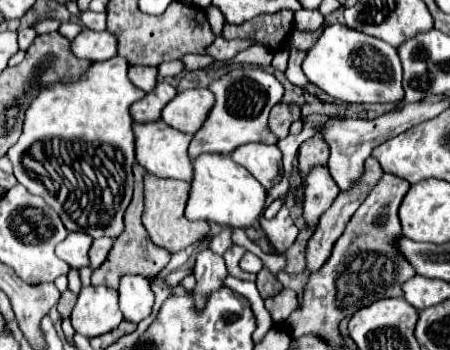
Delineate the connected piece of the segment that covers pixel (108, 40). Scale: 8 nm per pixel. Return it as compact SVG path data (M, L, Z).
M82 29L82 33L72 41L74 55L90 61L106 61L118 55L118 39L110 31Z

